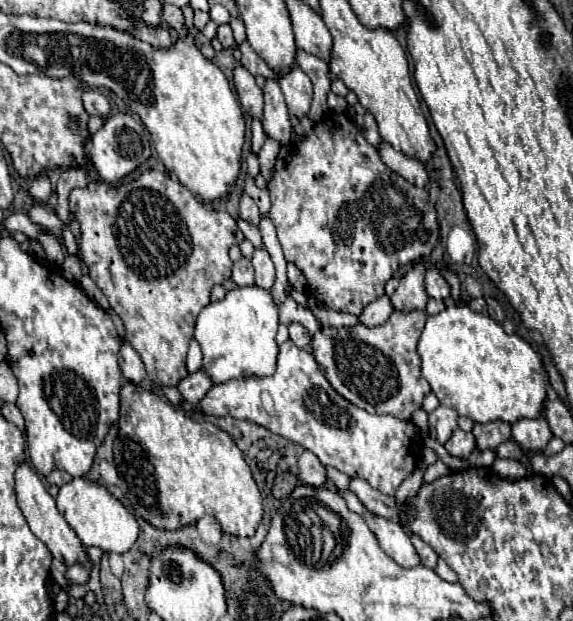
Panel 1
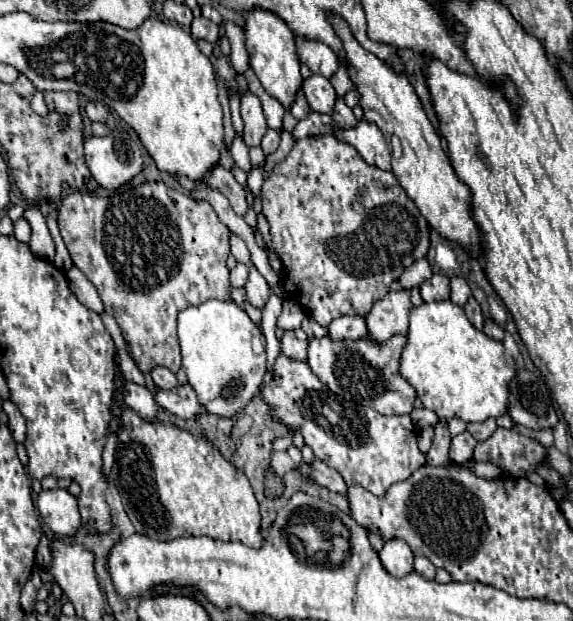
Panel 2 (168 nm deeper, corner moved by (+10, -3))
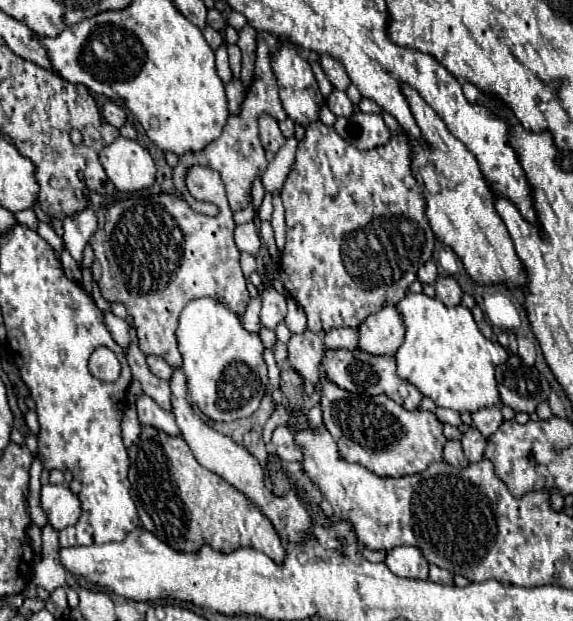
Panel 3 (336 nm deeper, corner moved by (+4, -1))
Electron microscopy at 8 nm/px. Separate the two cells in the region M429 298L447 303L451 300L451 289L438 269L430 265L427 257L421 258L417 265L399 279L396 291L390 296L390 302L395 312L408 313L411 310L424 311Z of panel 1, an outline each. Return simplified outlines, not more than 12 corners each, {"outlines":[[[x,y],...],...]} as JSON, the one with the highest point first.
{"outlines":[[[429,257],[399,279],[390,296],[395,312],[426,309]],[[434,265],[425,272],[425,290],[438,302],[451,300],[450,284]]]}

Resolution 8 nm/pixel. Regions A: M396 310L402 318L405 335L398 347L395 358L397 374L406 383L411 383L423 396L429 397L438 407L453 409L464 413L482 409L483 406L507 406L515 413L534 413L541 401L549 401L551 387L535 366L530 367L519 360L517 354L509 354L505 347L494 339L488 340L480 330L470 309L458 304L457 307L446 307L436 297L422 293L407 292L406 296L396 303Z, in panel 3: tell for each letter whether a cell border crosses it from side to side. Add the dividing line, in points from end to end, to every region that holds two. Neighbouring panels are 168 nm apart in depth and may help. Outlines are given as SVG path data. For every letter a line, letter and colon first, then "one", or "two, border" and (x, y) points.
A: two, border (508, 353), (506, 360), (500, 363), (494, 370), (495, 385), (501, 404)

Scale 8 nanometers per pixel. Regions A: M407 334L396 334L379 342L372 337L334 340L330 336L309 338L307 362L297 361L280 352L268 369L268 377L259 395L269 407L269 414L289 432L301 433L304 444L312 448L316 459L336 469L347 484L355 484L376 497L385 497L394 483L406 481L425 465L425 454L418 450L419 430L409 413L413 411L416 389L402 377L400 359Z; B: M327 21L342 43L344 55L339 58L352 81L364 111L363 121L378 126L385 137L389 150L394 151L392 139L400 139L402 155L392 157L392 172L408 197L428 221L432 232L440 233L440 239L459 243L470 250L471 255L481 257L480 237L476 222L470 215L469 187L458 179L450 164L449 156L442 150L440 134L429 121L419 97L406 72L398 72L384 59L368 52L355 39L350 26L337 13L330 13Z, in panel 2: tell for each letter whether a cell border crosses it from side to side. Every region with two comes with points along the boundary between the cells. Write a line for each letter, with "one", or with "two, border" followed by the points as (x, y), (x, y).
A: two, border (307, 362), (311, 371), (324, 384), (346, 400), (369, 406), (385, 415), (408, 414)
B: one

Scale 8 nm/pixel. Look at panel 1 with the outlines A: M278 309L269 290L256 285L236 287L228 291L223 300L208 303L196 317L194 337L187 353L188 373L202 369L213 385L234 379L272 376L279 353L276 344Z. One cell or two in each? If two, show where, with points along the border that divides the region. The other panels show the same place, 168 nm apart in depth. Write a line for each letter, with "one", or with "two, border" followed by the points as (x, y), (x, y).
A: two, border (194, 338), (202, 356), (201, 368)

